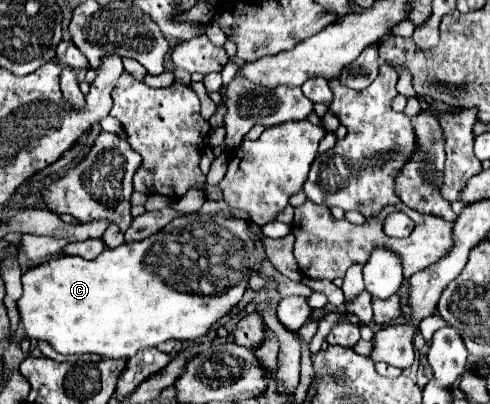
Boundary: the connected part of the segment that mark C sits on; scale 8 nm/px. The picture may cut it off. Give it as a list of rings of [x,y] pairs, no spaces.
[[[190,213],[190,215],[176,217],[164,229],[160,229],[160,233],[154,233],[154,235],[142,239],[142,241],[124,243],[124,245],[120,245],[116,249],[104,249],[92,261],[86,261],[82,257],[64,257],[64,255],[60,257],[60,255],[56,255],[48,263],[42,263],[38,267],[28,269],[22,275],[24,295],[18,301],[18,313],[20,313],[20,319],[22,319],[22,325],[26,329],[28,339],[46,339],[62,355],[96,353],[96,355],[108,357],[108,359],[128,359],[128,357],[134,357],[140,349],[156,347],[158,343],[164,343],[164,341],[170,341],[170,339],[186,341],[186,339],[204,337],[218,319],[228,315],[238,305],[238,301],[242,299],[242,295],[244,295],[244,291],[248,287],[248,279],[252,277],[252,271],[254,271],[256,263],[258,263],[258,257],[256,257],[256,249],[254,249],[254,239],[248,235],[248,225],[246,225],[244,219],[224,217],[220,213],[210,213],[210,215]]]

